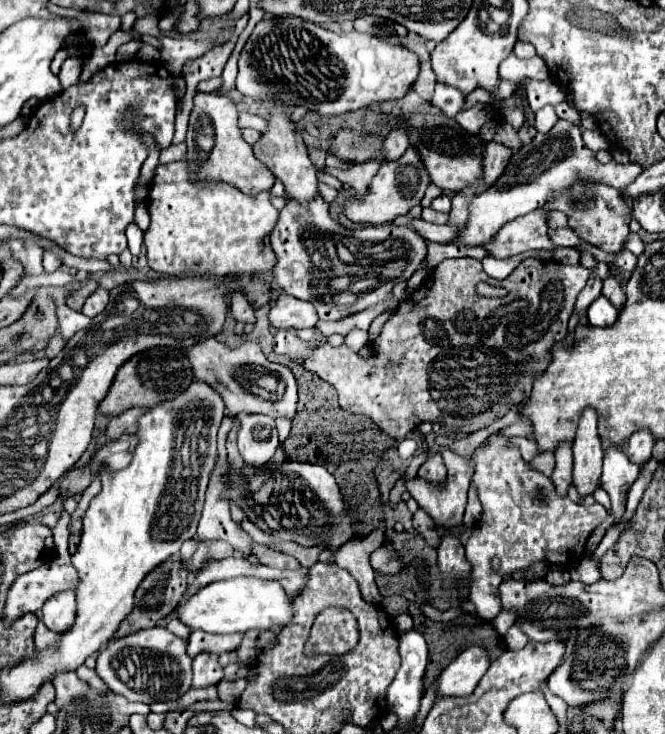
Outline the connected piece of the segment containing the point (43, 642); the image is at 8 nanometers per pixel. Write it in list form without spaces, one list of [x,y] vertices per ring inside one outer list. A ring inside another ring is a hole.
[[[40,621],[38,627],[36,627],[36,635],[34,635],[34,641],[36,641],[36,649],[38,651],[44,651],[44,649],[54,649],[54,645],[58,643],[58,633],[46,629],[46,625]]]

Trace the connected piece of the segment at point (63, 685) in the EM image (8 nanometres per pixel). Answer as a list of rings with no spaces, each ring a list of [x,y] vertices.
[[[60,671],[54,675],[54,687],[56,687],[56,707],[62,709],[64,705],[84,697],[88,693],[88,683],[80,681],[76,677],[76,673],[70,673],[70,671]]]

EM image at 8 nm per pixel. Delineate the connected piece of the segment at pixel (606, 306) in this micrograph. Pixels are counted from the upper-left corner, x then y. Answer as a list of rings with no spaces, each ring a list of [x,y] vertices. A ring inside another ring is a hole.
[[[598,297],[598,301],[594,301],[594,305],[590,305],[588,309],[588,321],[590,325],[598,325],[598,327],[610,327],[614,325],[618,319],[618,311],[610,305],[610,301],[606,301],[606,297]]]

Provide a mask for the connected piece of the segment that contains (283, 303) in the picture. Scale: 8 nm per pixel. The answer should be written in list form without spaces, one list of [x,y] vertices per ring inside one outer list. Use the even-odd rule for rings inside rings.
[[[280,293],[276,305],[270,309],[270,323],[278,329],[314,327],[318,323],[316,307],[310,305],[310,301],[288,299],[286,293]]]

